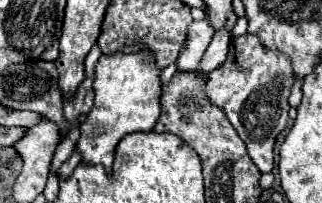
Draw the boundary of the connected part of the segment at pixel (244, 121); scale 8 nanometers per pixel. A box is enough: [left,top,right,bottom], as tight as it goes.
[206,34,294,174]

